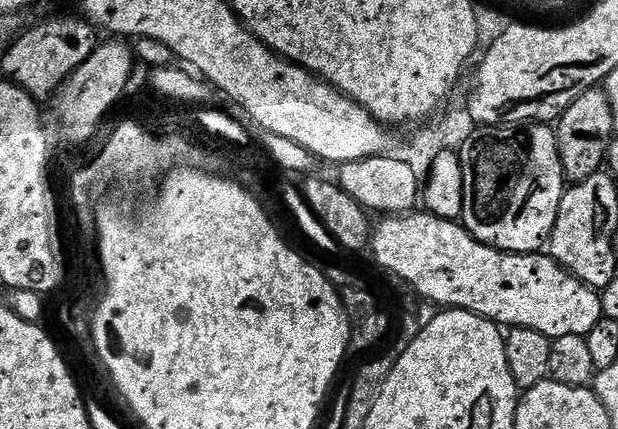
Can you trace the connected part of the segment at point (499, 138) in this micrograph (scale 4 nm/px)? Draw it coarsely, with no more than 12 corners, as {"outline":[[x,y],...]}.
{"outline":[[554,127],[462,144],[460,225],[538,253],[567,189]]}

